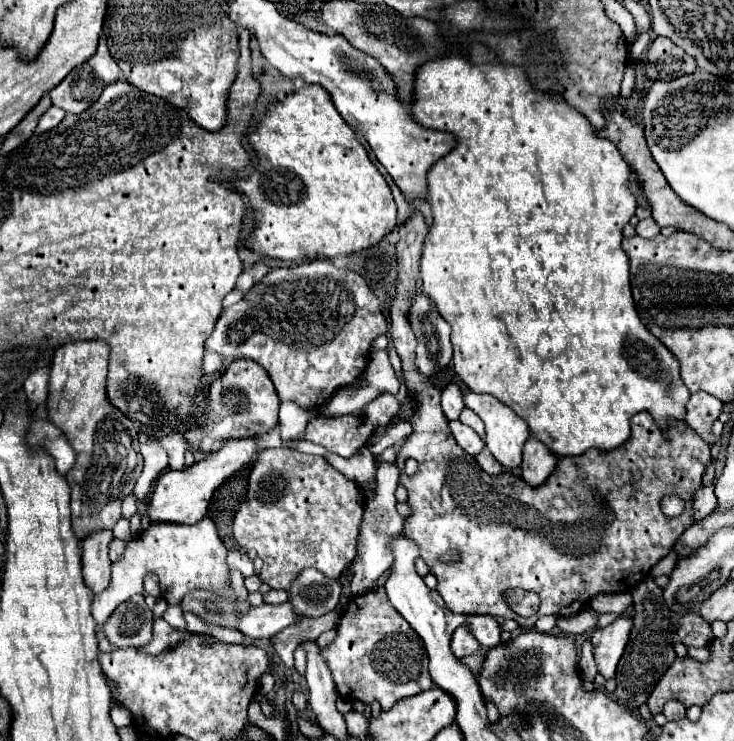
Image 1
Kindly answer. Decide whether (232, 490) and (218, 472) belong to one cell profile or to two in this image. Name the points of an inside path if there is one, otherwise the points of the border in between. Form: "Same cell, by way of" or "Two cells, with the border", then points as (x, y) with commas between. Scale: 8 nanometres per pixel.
Two cells, with the border (207, 516), (207, 510), (209, 510), (214, 493), (223, 484), (226, 484), (228, 479), (251, 468)

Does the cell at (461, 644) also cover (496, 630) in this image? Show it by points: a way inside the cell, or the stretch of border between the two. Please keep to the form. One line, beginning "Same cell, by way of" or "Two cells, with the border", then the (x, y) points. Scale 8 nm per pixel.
Two cells, with the border (467, 624), (467, 626), (470, 627), (470, 629), (473, 631), (474, 637), (478, 639), (481, 645)

